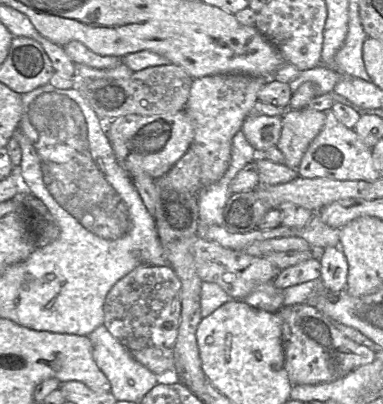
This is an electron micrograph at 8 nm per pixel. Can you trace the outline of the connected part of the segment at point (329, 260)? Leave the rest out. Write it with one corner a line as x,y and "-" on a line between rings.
326,247
319,251
319,279
324,287
333,293
344,290
347,284
348,264
343,252
339,247

